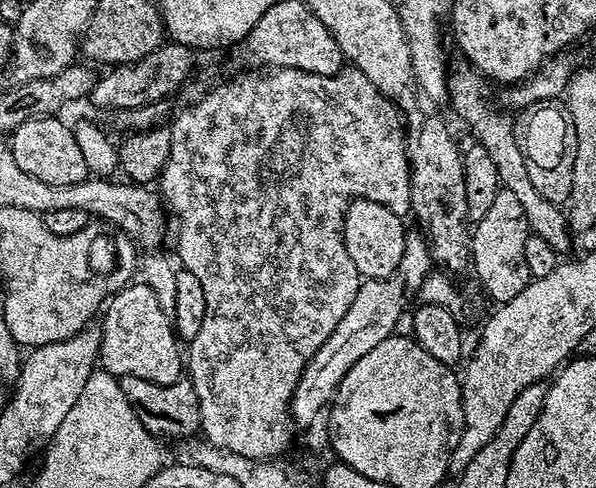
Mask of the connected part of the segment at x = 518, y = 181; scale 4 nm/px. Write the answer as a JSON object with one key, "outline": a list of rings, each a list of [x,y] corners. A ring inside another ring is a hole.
{"outline":[[[475,69],[456,70],[447,75],[448,84],[447,97],[452,98],[452,106],[456,109],[456,114],[472,129],[475,141],[486,152],[490,152],[490,160],[494,160],[494,168],[498,168],[501,187],[510,192],[514,192],[514,197],[518,199],[518,204],[522,204],[522,212],[526,212],[528,229],[531,233],[542,236],[550,248],[558,252],[571,244],[573,235],[570,233],[568,225],[568,215],[559,205],[551,203],[550,200],[540,196],[534,185],[530,184],[529,173],[526,170],[526,160],[521,150],[521,144],[515,139],[513,130],[513,119],[507,118],[500,110],[495,110],[487,102],[488,90],[485,79],[481,77]],[[569,234],[569,235],[568,235]]]}

